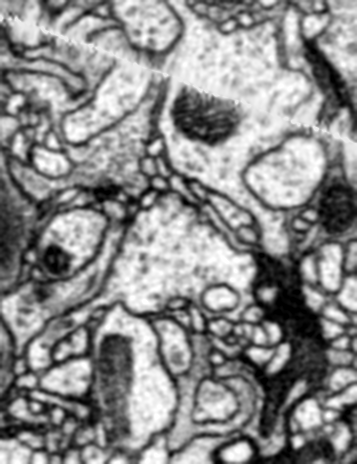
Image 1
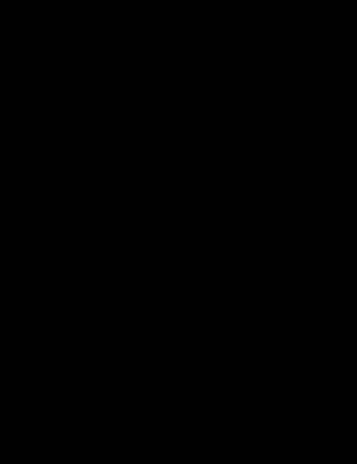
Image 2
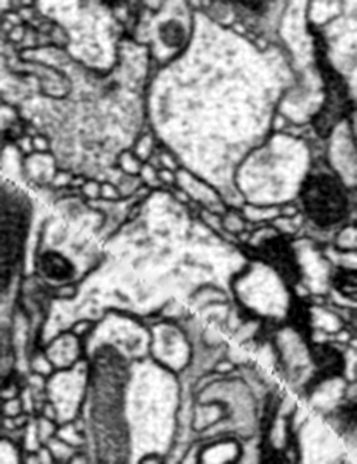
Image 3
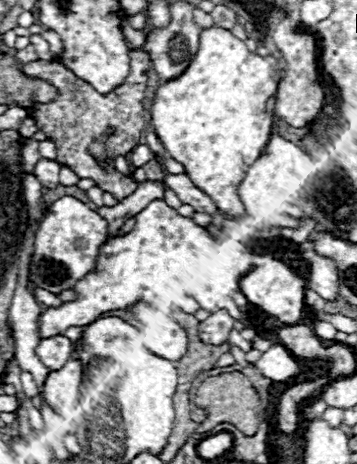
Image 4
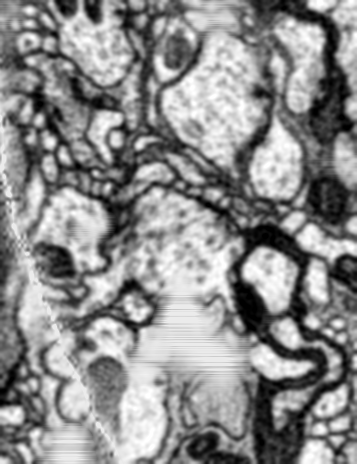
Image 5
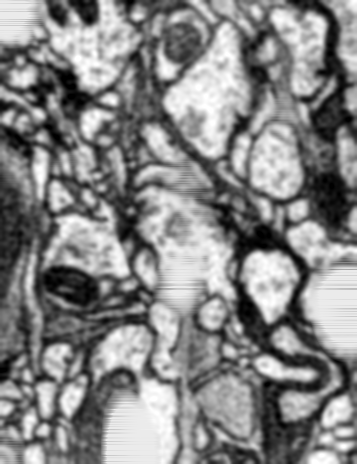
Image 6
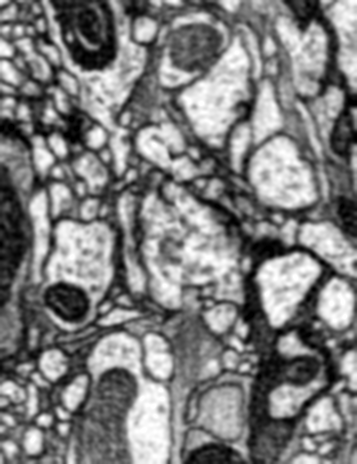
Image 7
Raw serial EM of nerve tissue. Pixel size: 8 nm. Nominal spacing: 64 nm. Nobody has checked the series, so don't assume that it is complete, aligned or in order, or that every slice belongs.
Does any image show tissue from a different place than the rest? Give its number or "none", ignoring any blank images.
none

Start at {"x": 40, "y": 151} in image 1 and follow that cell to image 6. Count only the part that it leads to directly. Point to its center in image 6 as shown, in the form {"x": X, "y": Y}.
{"x": 60, "y": 197}

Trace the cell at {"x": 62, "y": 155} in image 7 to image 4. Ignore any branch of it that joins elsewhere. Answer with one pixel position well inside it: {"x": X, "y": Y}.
{"x": 68, "y": 178}

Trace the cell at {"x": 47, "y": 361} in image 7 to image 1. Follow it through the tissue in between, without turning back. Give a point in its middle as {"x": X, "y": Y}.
{"x": 78, "y": 343}

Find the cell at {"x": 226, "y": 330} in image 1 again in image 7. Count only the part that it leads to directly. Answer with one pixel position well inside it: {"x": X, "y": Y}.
{"x": 220, "y": 319}

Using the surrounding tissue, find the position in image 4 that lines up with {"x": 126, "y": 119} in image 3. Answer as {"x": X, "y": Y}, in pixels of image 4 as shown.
{"x": 125, "y": 125}

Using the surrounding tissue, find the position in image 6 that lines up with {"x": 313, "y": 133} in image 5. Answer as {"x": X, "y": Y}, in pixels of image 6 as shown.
{"x": 314, "y": 121}

